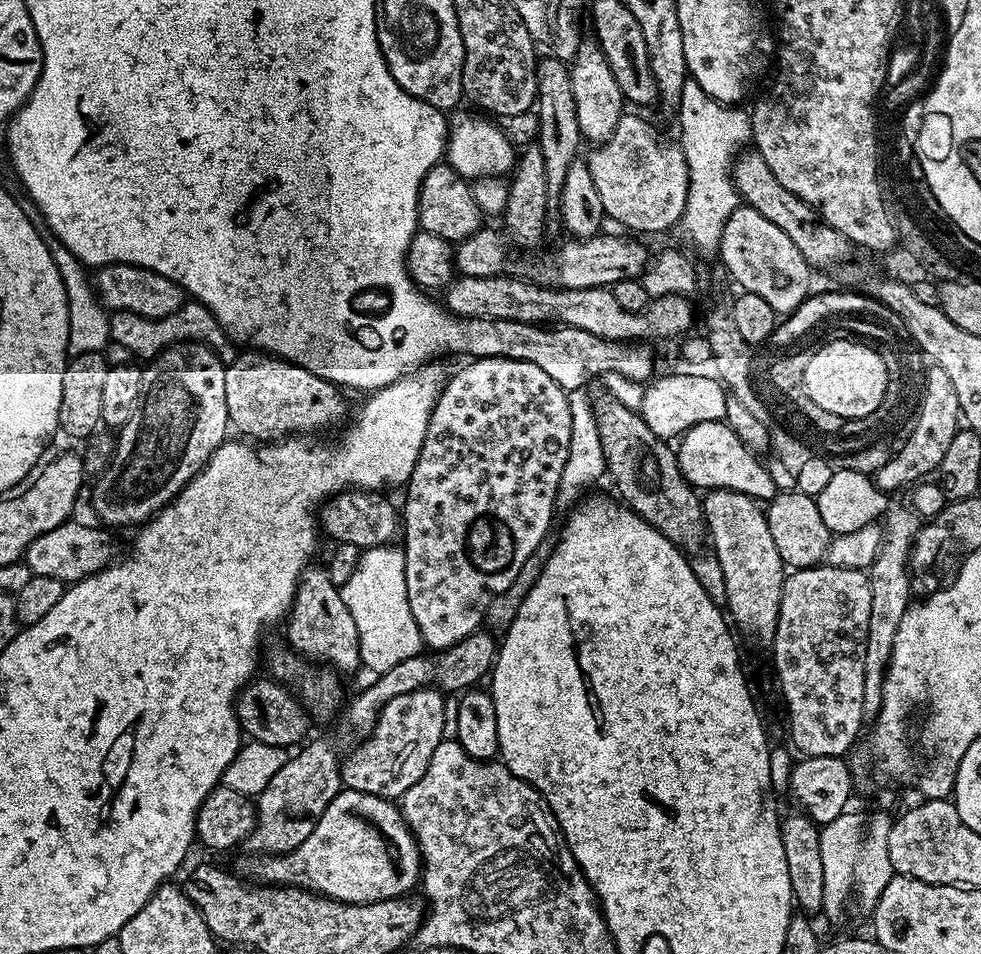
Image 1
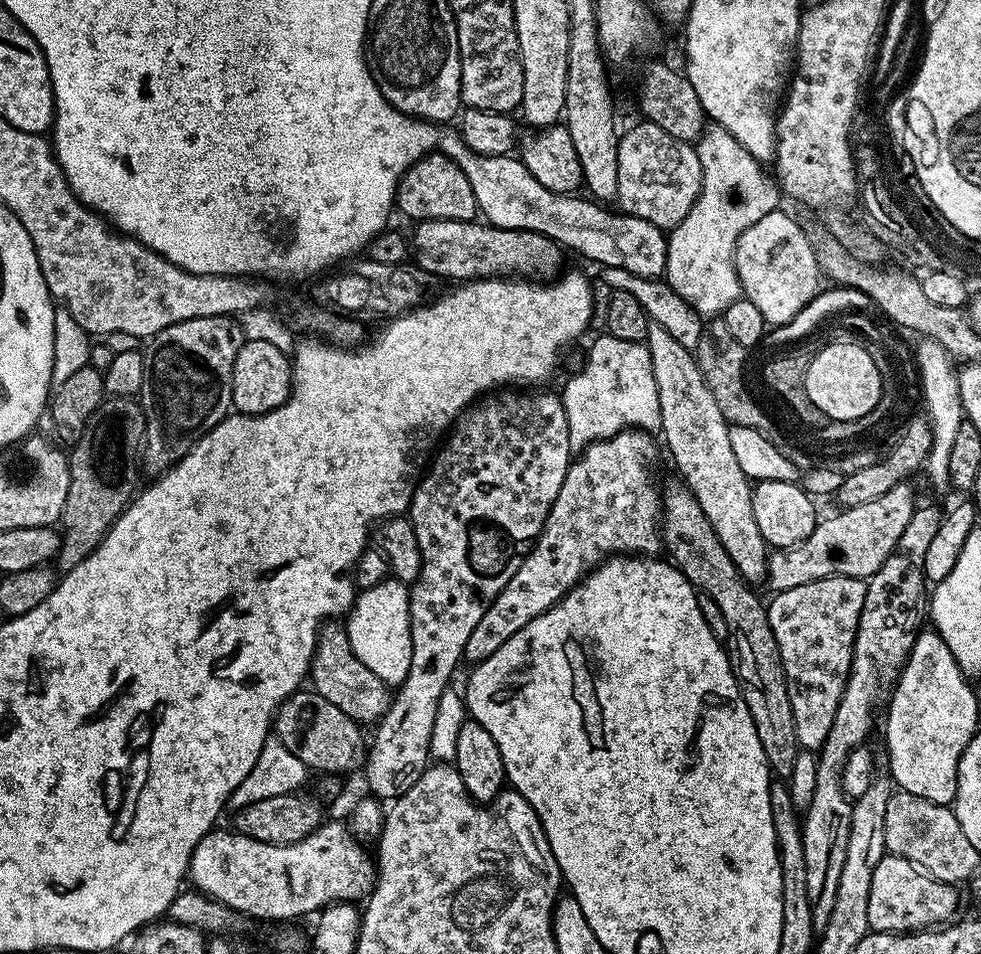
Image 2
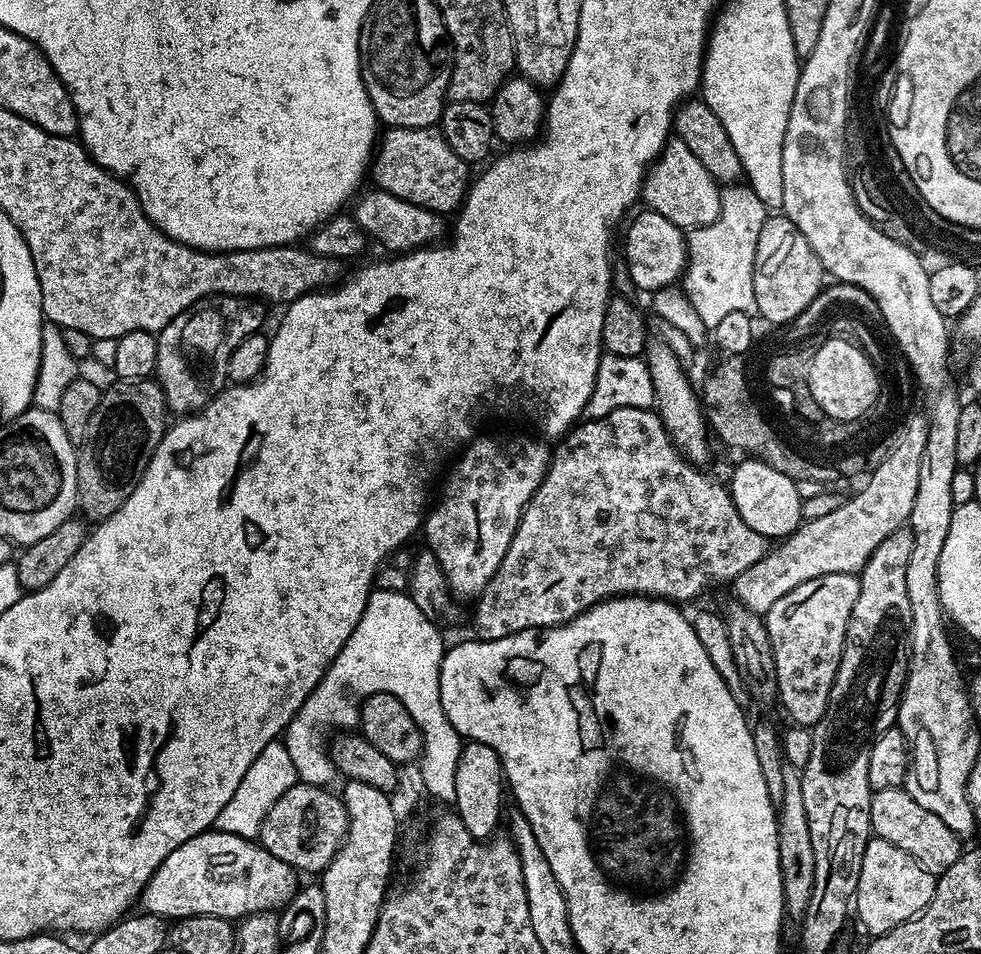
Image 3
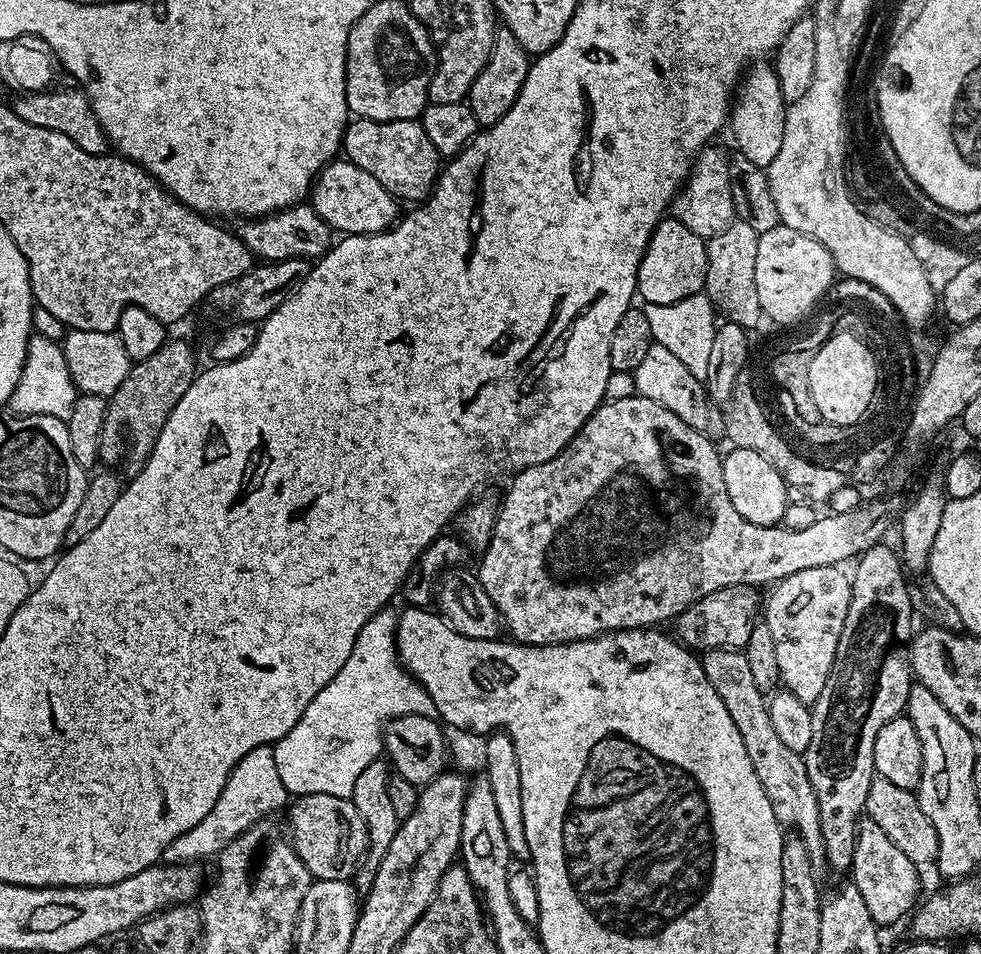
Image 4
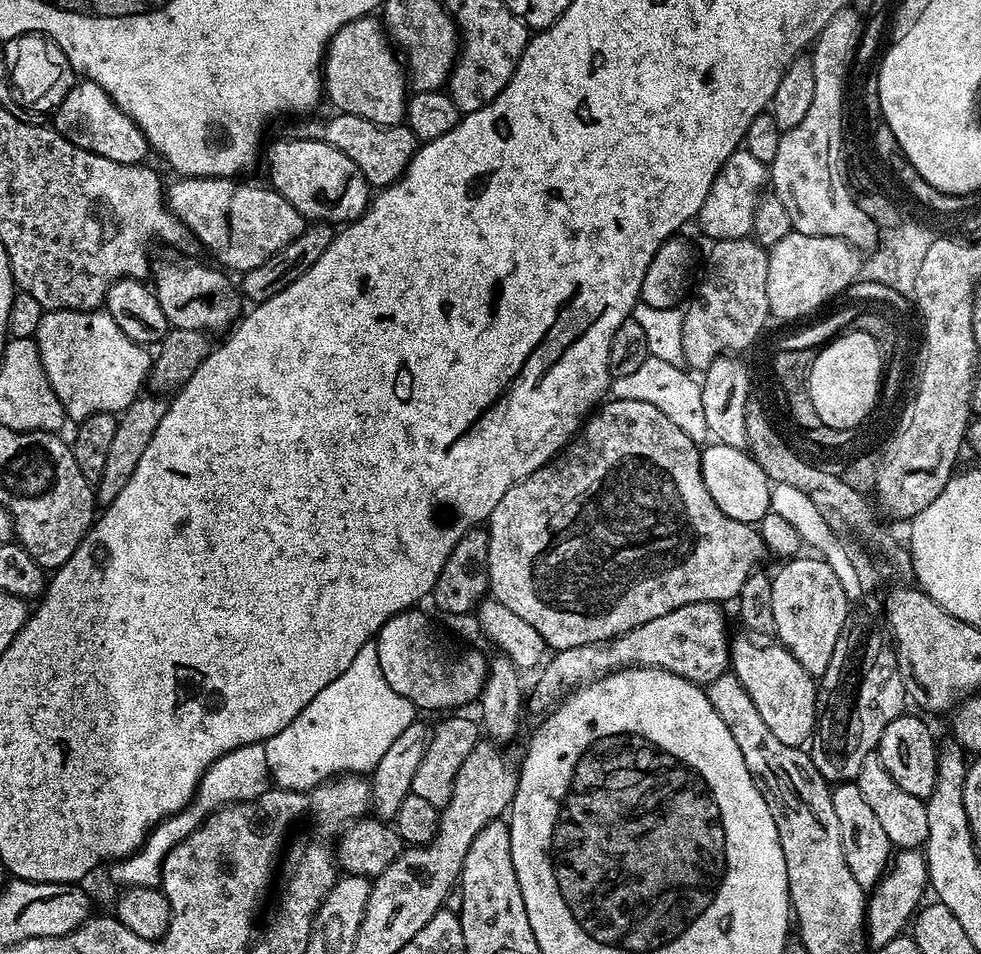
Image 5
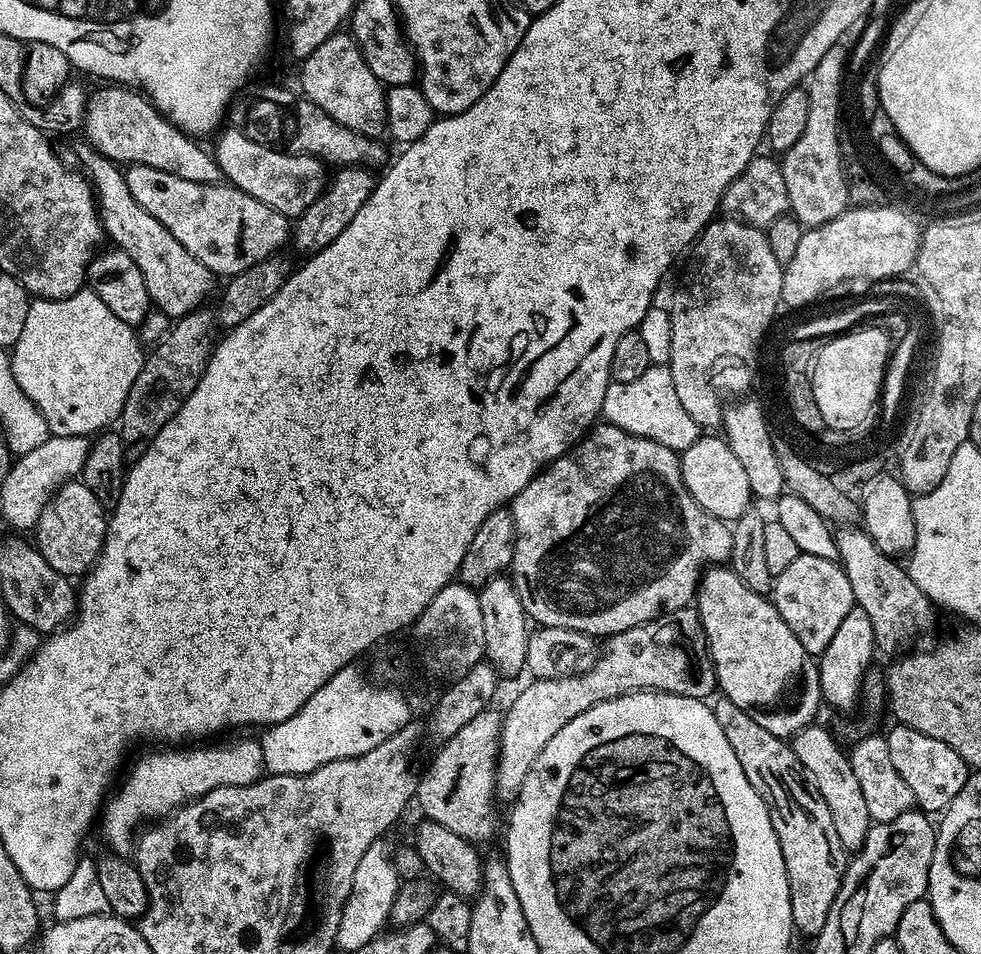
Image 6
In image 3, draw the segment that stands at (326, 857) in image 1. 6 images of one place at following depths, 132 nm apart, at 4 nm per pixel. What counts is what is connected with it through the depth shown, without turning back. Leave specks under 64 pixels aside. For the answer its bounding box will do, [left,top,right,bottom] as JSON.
[138,830,298,922]

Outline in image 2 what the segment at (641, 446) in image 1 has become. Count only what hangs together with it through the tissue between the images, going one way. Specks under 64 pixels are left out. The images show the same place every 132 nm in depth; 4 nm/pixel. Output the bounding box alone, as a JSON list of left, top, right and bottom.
[660,478,801,778]

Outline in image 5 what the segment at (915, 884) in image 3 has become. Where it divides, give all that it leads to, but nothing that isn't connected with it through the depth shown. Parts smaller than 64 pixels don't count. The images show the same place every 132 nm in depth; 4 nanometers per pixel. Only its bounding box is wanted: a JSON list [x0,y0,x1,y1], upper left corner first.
[832,782,894,890]

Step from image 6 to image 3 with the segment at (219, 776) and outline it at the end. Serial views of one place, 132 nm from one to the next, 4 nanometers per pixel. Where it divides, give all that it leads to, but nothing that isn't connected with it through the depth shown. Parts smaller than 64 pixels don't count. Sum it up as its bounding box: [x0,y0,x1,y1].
[214,740,297,840]

